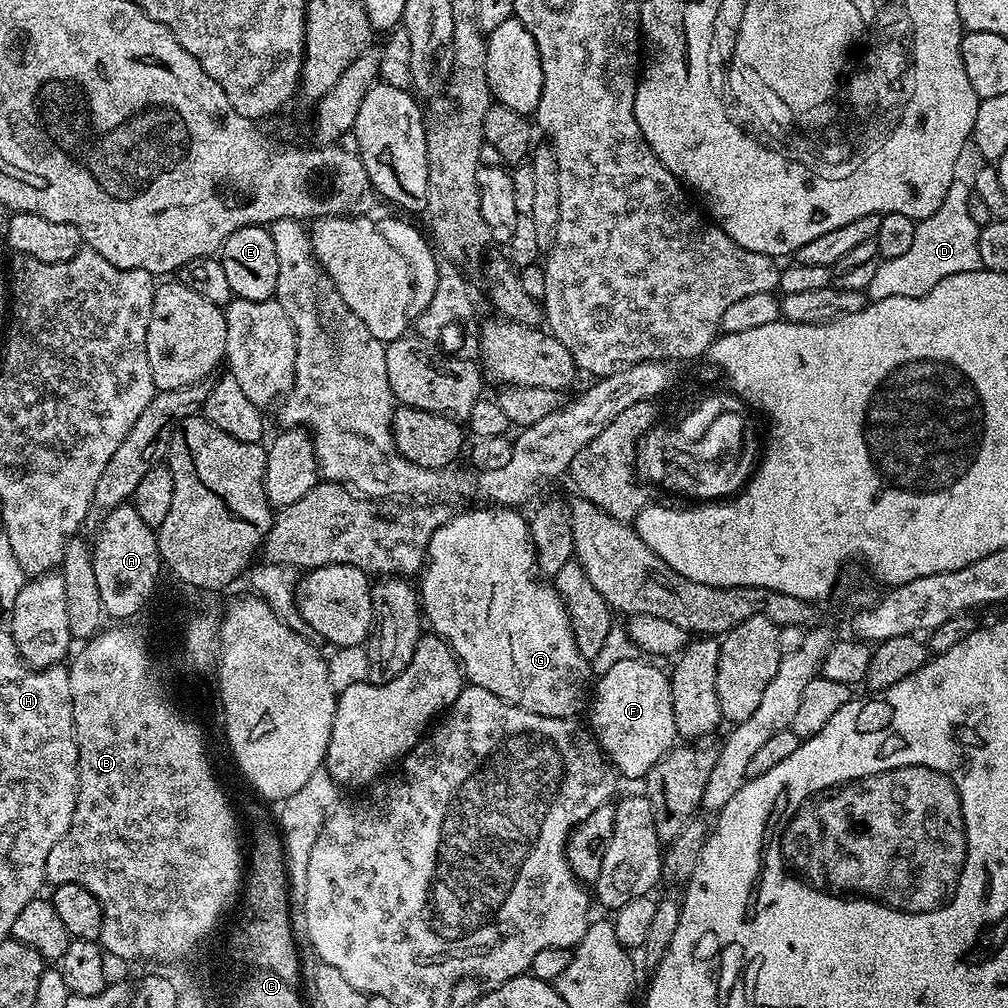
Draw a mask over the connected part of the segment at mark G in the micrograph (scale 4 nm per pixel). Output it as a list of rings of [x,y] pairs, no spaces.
[[[484,506],[488,508],[476,508],[473,512],[456,512],[441,528],[434,530],[434,534],[428,543],[428,555],[419,577],[418,595],[422,605],[423,615],[432,623],[431,631],[435,635],[442,637],[452,647],[456,661],[460,664],[461,673],[468,684],[482,686],[482,690],[490,690],[498,698],[502,698],[508,704],[522,706],[528,712],[533,712],[539,716],[549,716],[550,718],[579,717],[579,712],[585,711],[590,700],[590,661],[580,653],[578,646],[574,642],[574,634],[570,626],[568,611],[564,605],[564,599],[556,593],[555,587],[547,579],[538,575],[536,566],[536,551],[532,545],[532,529],[523,511],[512,506]]]

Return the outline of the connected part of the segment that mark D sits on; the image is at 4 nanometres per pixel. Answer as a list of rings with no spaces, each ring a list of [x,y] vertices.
[[[963,178],[953,180],[950,190],[946,190],[946,198],[942,198],[942,206],[930,214],[930,218],[919,221],[914,230],[914,243],[902,258],[881,260],[874,278],[870,278],[866,289],[869,301],[882,298],[914,298],[925,296],[942,278],[950,278],[950,274],[966,274],[977,272],[980,266],[978,254],[978,238],[981,227],[970,218],[970,198],[973,189]]]

